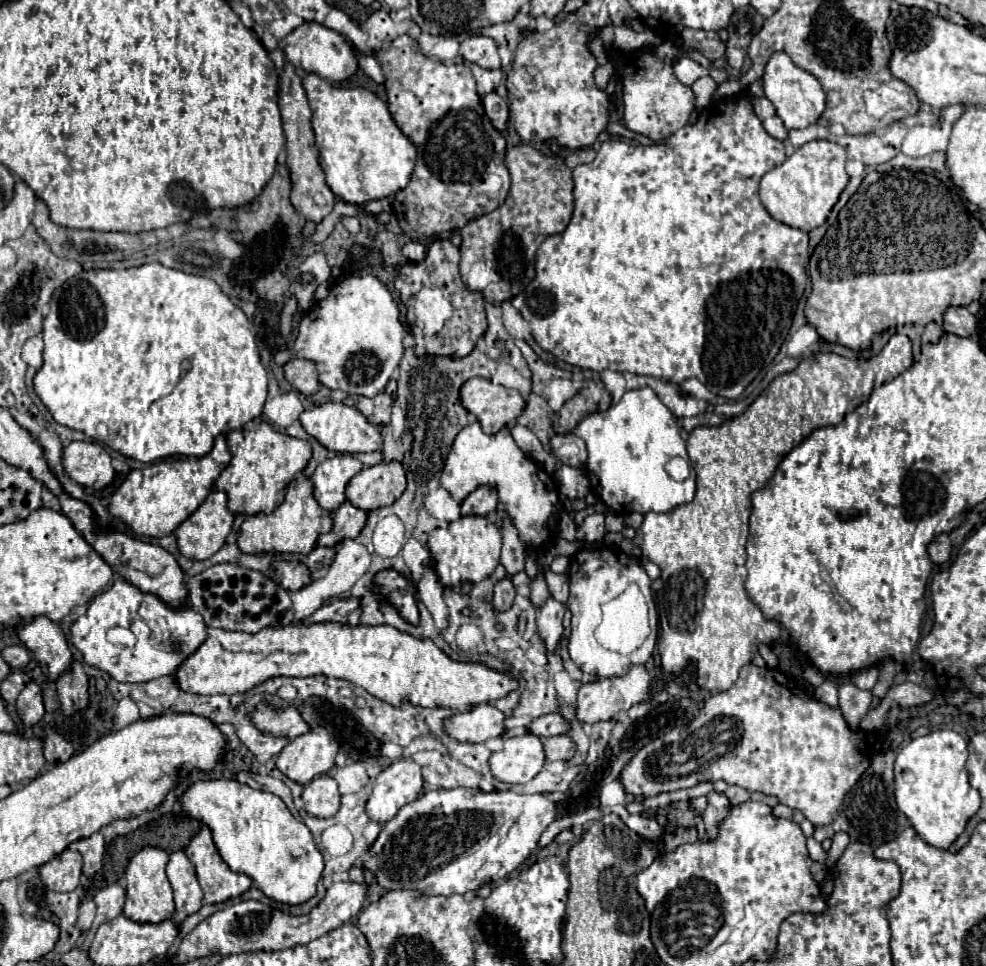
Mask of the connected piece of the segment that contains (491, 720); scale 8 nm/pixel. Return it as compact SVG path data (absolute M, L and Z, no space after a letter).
M480 704L470 712L462 712L448 718L444 728L452 738L474 744L486 742L490 738L500 738L506 730L504 714L490 704Z

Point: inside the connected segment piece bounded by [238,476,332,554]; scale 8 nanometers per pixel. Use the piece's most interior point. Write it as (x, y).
(293, 528)

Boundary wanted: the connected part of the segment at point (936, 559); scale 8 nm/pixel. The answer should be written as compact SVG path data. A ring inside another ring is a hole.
M940 534L940 538L936 538L936 540L928 546L930 560L932 560L934 564L940 564L940 566L950 560L950 550L952 550L952 546L950 546L948 534Z

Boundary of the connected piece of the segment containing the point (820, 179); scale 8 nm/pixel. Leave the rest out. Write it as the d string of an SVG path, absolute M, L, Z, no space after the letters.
M828 140L808 142L800 146L790 158L786 158L782 166L772 168L764 174L764 178L760 180L760 200L772 218L792 228L810 232L828 220L830 210L846 188L848 174L844 166L846 150L840 144Z

